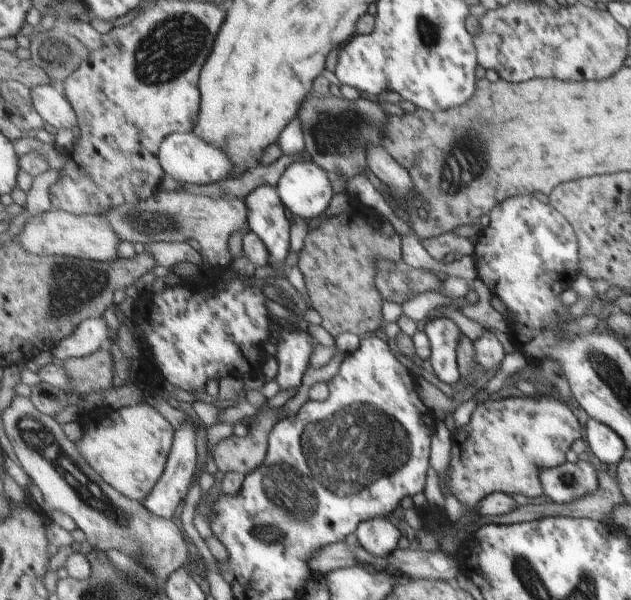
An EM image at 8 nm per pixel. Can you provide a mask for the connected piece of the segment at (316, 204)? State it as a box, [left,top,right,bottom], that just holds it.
[277,161,334,220]

